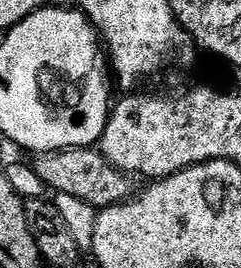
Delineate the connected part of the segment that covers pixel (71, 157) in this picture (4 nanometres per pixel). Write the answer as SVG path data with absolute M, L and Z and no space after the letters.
M67 147L65 151L43 151L33 156L32 162L36 173L40 173L40 181L44 181L51 192L76 197L95 209L125 203L136 191L135 180L116 169L103 157L101 150L94 147Z

